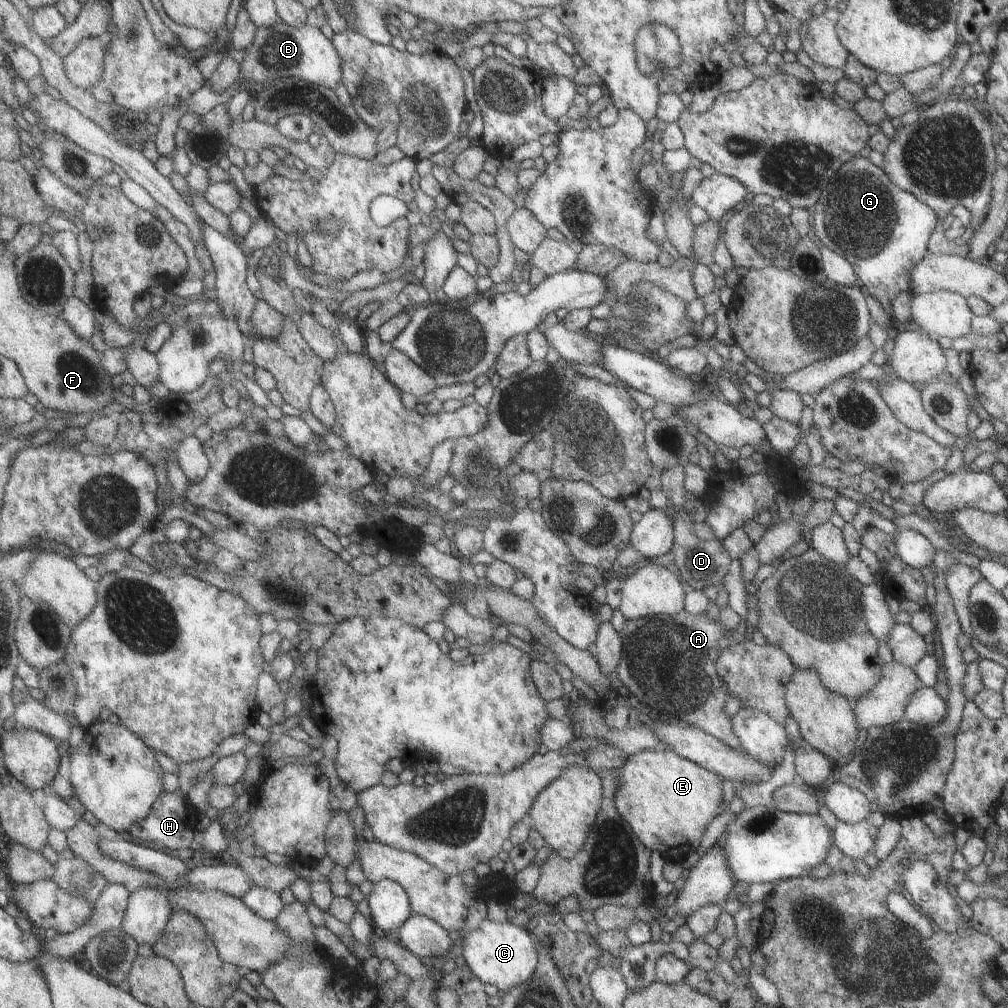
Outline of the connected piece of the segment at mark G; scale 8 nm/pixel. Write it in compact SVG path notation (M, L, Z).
M860 156L842 164L826 183L815 208L812 218L815 239L820 245L833 250L842 262L850 263L863 291L878 299L883 309L891 314L892 300L900 292L911 291L911 268L928 254L927 244L939 221L937 212L920 202L911 192L898 188L882 167Z

